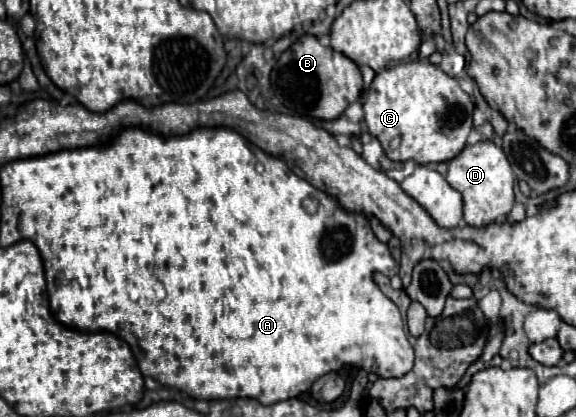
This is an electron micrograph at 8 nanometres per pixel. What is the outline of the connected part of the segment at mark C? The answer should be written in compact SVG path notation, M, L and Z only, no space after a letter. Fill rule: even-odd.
M427 59L381 69L363 103L367 129L375 139L379 139L385 155L391 161L413 159L419 165L447 163L457 157L473 129L473 109L475 105L461 89L459 81ZM393 139L399 139L397 149L389 147Z

